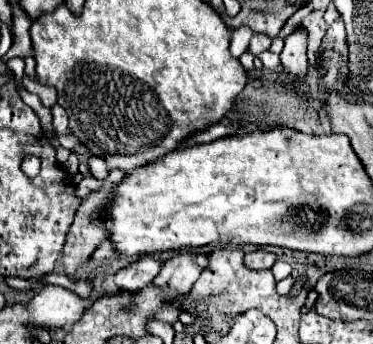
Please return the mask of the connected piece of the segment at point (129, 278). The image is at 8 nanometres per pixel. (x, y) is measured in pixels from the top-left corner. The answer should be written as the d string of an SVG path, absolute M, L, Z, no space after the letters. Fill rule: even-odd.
M141 256L137 262L125 266L115 274L115 284L119 292L137 294L137 290L143 290L147 284L151 284L153 276L157 276L161 270L161 262L153 256Z

